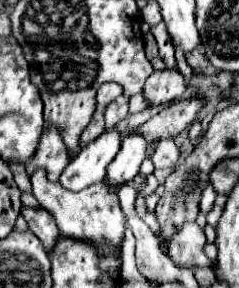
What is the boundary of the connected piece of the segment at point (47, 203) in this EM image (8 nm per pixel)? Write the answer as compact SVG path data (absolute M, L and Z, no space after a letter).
M38 168L32 172L32 194L44 206L52 212L58 230L62 236L70 236L76 240L86 240L98 246L102 254L106 254L106 260L102 262L102 268L108 272L116 272L118 266L118 246L124 242L124 226L126 216L118 202L118 188L110 186L108 182L96 182L80 192L72 192L62 188L60 182L52 182L46 178L46 170Z

